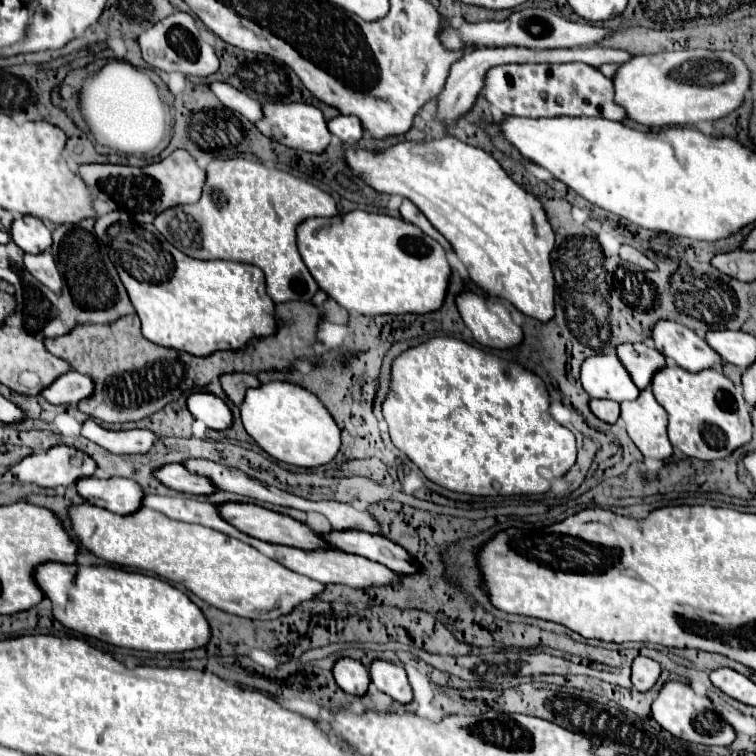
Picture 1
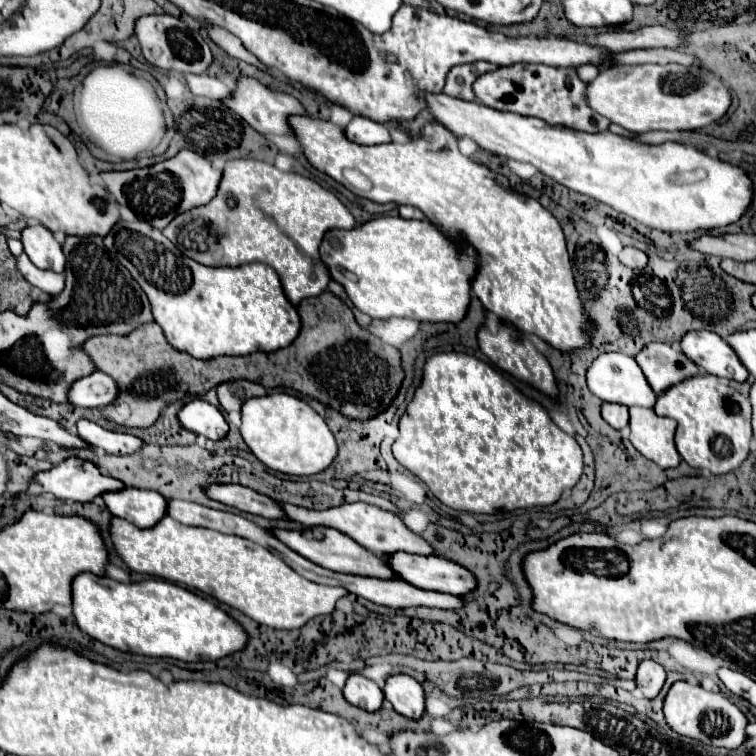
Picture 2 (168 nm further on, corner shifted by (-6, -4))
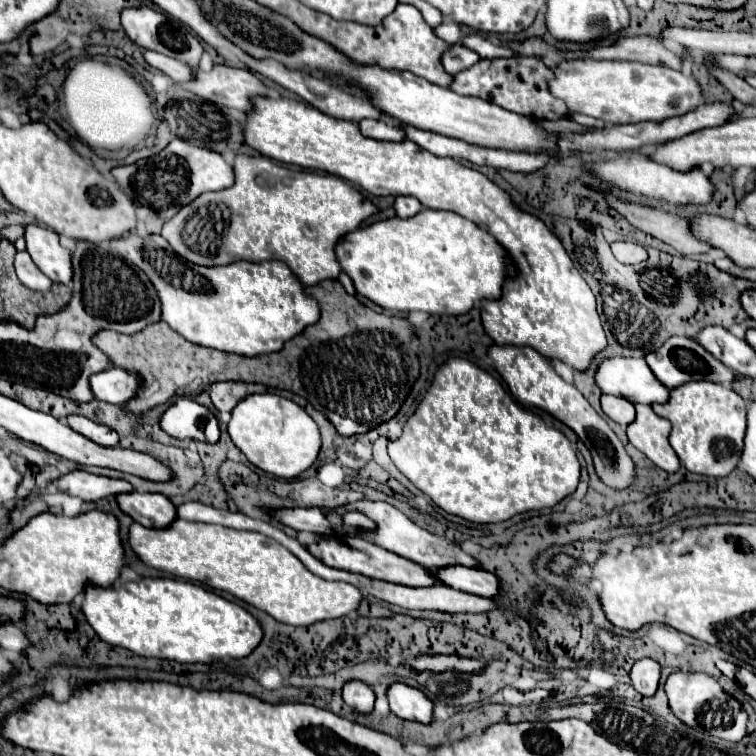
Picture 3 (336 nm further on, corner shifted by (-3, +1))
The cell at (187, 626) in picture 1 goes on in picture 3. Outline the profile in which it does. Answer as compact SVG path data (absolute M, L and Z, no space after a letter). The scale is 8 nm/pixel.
M139 579L137 583L127 583L121 587L101 589L89 585L85 591L83 613L95 633L117 647L129 649L141 657L171 659L177 663L215 663L225 659L247 657L263 639L263 629L259 621L241 605L223 599L221 595L203 589L201 585L181 581L181 579Z

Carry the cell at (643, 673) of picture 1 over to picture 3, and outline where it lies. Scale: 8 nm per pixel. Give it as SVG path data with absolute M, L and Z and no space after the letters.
M641 659L631 669L633 687L635 687L635 691L639 691L645 697L655 695L657 685L659 685L659 677L661 677L661 667L653 659Z

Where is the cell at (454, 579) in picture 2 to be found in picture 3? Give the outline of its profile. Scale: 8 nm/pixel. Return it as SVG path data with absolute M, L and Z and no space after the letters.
M453 565L449 569L439 569L435 573L437 573L437 577L441 577L441 581L445 581L445 585L451 585L453 589L461 589L461 591L481 595L481 597L499 595L501 579L491 571Z

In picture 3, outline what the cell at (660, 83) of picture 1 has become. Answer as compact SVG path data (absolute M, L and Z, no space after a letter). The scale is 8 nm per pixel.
M563 59L557 67L551 67L551 71L553 79L547 81L547 89L553 97L565 101L569 111L601 119L607 125L663 121L687 113L701 103L697 81L665 65L655 67L633 61Z

